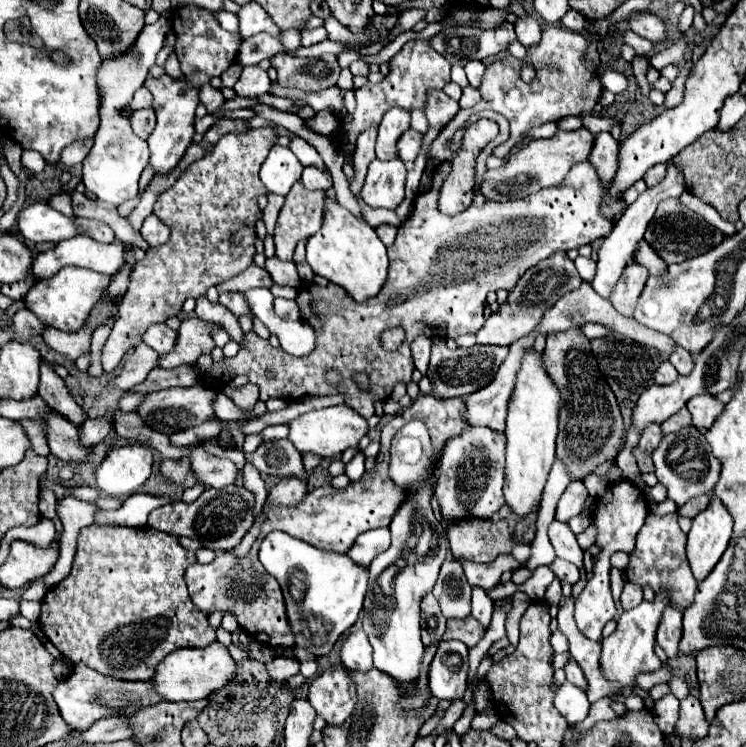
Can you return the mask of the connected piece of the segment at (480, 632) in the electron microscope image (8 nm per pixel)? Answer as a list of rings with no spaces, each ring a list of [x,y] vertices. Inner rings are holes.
[[[467,616],[467,620],[447,620],[443,640],[461,640],[469,648],[473,648],[483,636],[485,636],[483,626],[479,626],[479,622],[475,622],[473,616]]]

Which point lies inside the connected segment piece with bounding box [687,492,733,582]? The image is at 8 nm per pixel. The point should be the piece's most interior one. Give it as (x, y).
(711, 531)

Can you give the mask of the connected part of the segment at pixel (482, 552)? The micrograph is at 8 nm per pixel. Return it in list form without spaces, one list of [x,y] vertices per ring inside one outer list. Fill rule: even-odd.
[[[503,506],[487,522],[483,522],[483,520],[455,522],[447,528],[453,558],[487,564],[487,562],[493,562],[501,554],[511,554],[515,544],[531,544],[533,542],[533,538],[535,538],[535,518],[537,518],[537,514],[529,514],[527,518],[515,518],[515,514],[511,514],[511,510],[507,510],[507,506]]]

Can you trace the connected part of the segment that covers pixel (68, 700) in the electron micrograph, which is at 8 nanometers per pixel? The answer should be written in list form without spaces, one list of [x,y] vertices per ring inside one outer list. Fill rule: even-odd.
[[[75,664],[69,672],[67,678],[63,678],[53,692],[53,698],[61,710],[61,716],[71,728],[87,730],[91,724],[95,724],[99,718],[107,718],[113,714],[125,714],[133,716],[137,710],[145,706],[159,704],[163,698],[155,692],[153,682],[125,682],[125,680],[115,680],[109,676],[101,676],[99,672],[91,670],[85,664]]]

